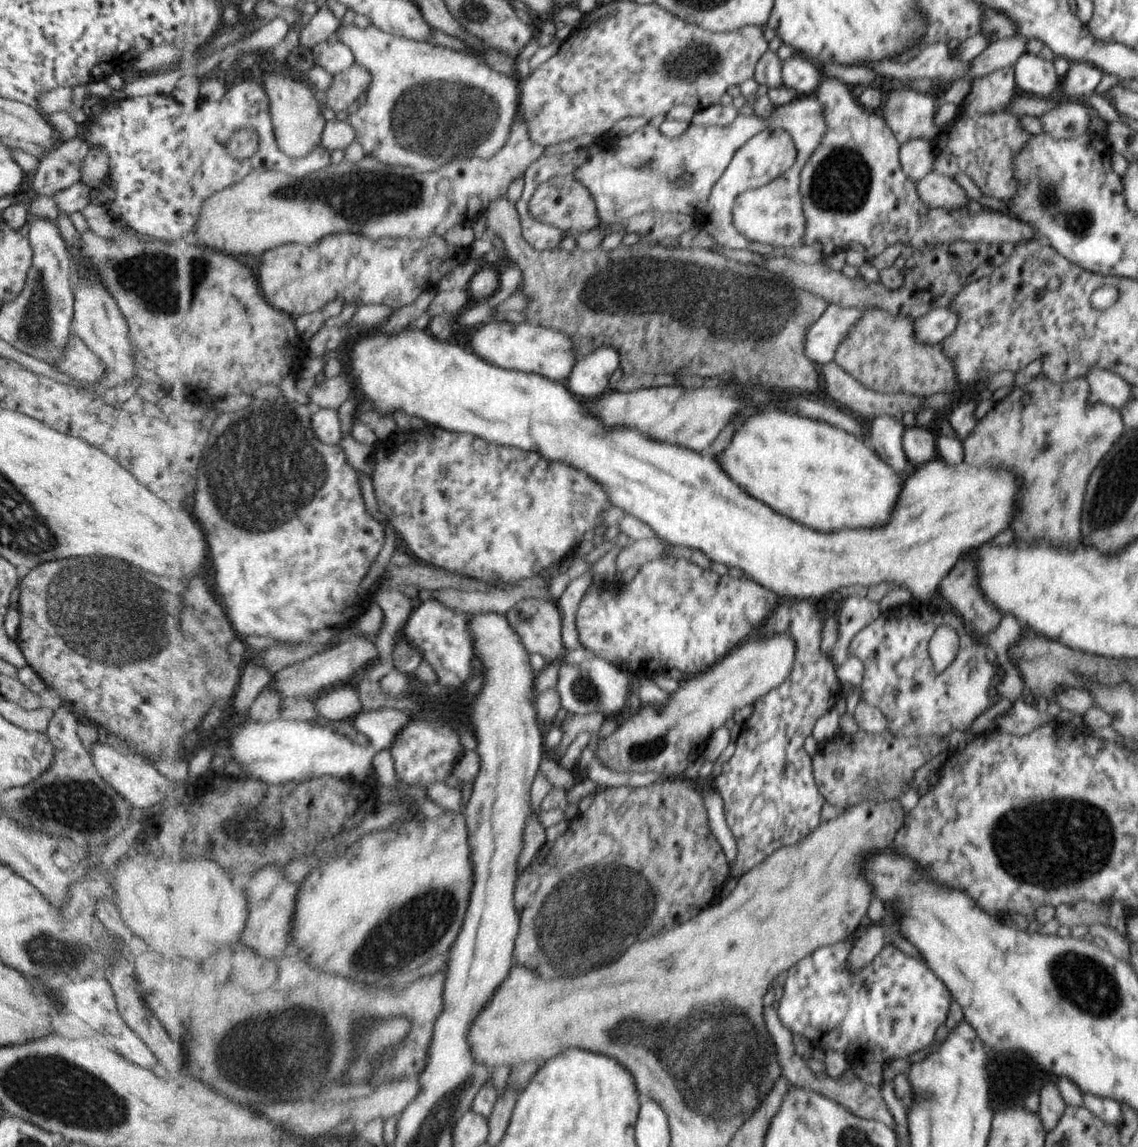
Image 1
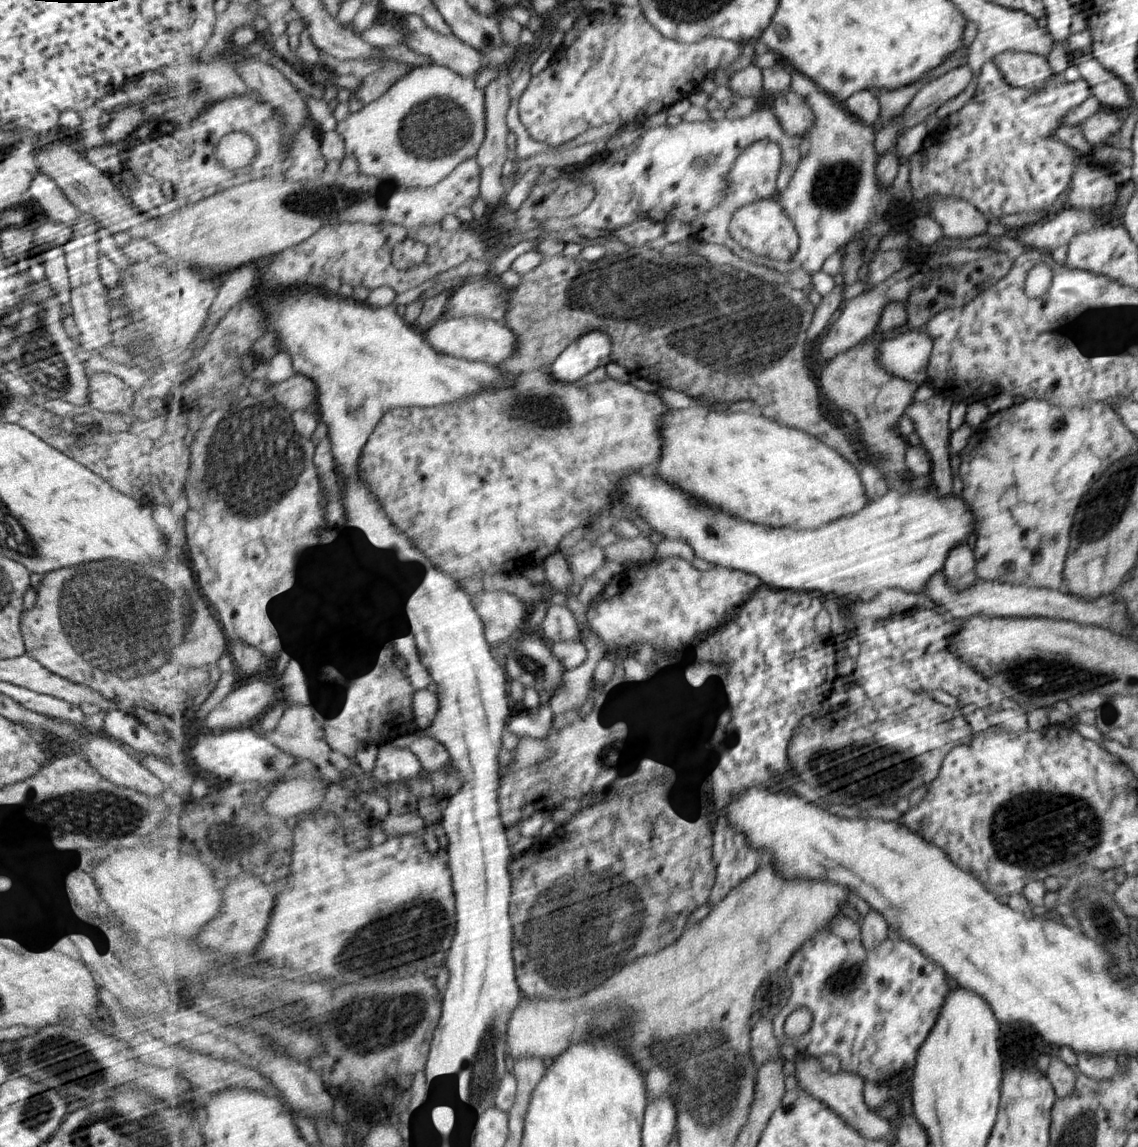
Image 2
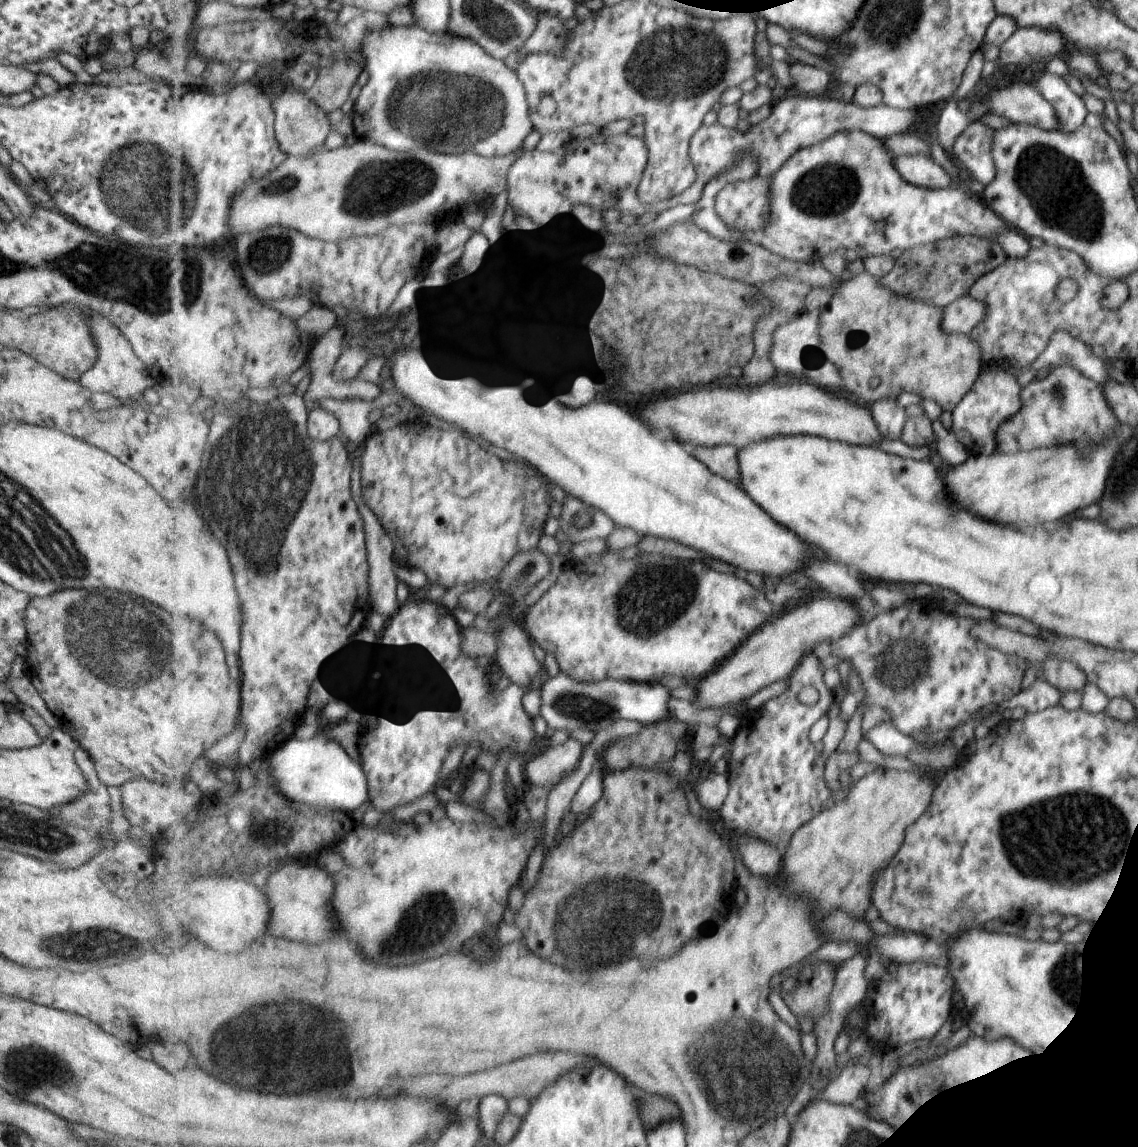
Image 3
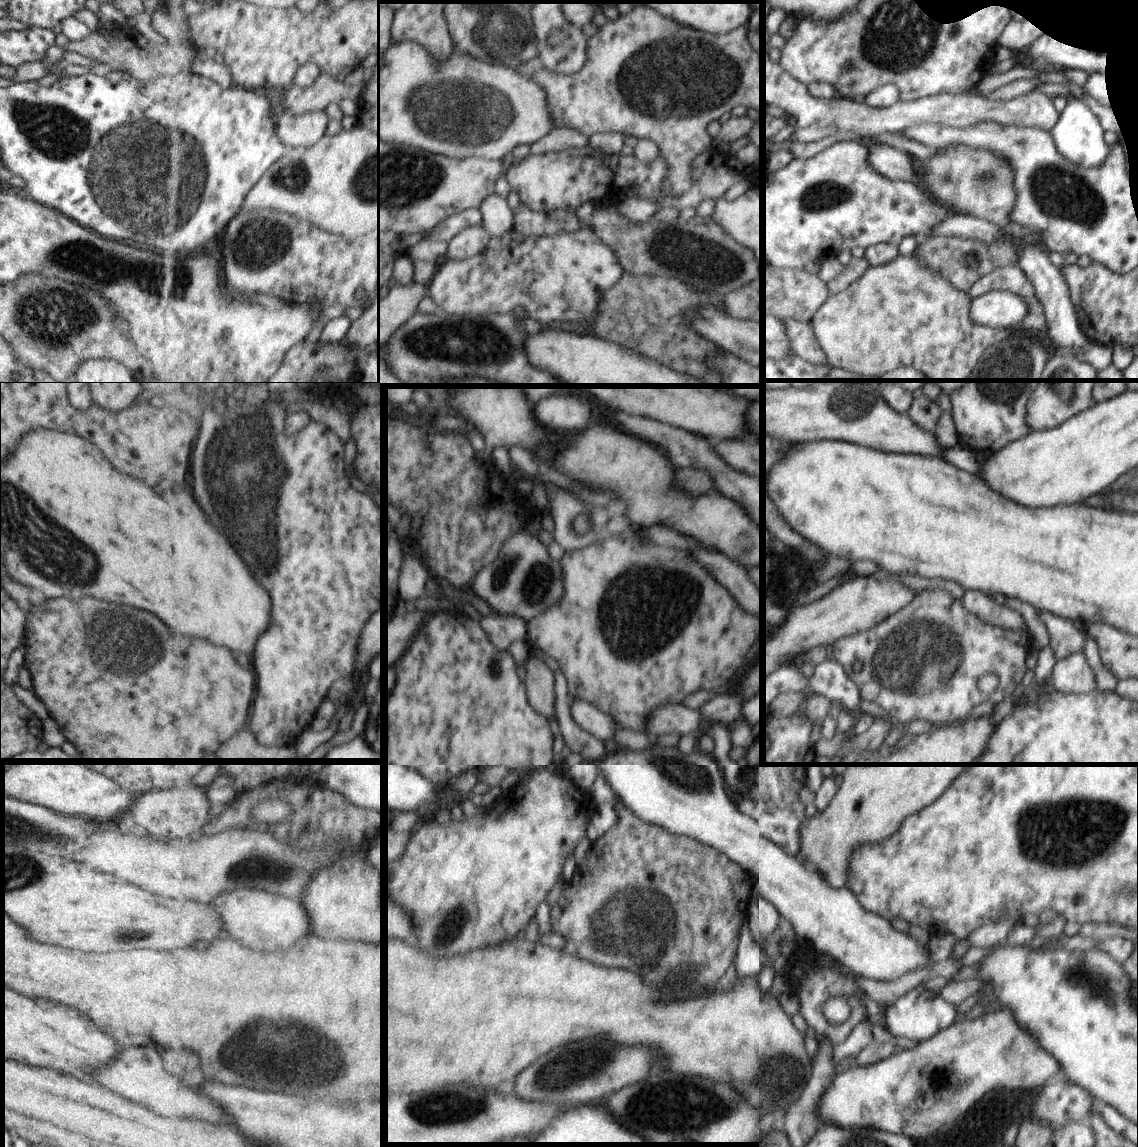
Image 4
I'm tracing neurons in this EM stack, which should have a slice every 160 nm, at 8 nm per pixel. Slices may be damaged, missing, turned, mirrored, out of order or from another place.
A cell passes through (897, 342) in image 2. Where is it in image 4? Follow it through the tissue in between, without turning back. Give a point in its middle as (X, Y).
(996, 309)

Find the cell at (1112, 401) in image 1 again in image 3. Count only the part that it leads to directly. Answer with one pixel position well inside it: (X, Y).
(1063, 350)

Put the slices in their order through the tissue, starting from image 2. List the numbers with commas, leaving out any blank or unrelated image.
2, 1, 3, 4

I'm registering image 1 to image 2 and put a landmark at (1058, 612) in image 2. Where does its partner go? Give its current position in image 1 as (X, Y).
(1065, 614)

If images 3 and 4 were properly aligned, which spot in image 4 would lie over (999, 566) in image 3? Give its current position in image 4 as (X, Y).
(1000, 556)

